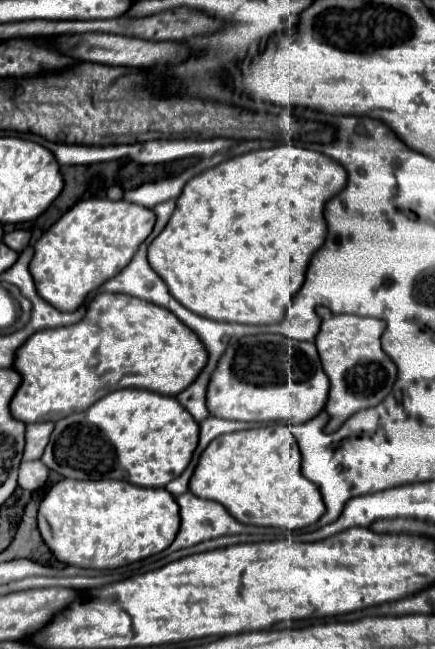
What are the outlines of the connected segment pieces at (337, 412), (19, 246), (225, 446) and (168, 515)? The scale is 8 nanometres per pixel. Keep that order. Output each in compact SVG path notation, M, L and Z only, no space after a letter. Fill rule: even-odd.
M317 307L315 311L323 321L321 331L315 337L315 345L321 357L323 371L331 383L329 401L325 405L325 411L329 413L325 433L333 433L357 411L379 405L391 393L397 369L381 349L379 339L387 327L385 321L359 315L335 315L327 307Z
M17 229L17 231L11 231L3 237L3 243L9 245L13 251L21 253L27 245L29 245L29 239L31 239L31 233L25 231L25 229Z
M285 423L235 431L211 441L199 457L189 489L197 497L221 503L245 525L301 529L325 513L319 489L301 475L301 453Z
M61 479L57 485L51 487L51 491L43 497L41 505L39 505L39 531L43 533L43 541L45 545L53 551L53 555L67 563L67 565L75 565L75 567L83 567L83 569L117 569L117 567L123 567L123 565L129 565L129 563L135 563L135 561L141 561L145 557L151 557L155 553L161 553L163 549L167 549L177 531L179 531L179 505L175 501L175 497L167 491L167 489L145 489L145 487L135 487L135 485L129 485L127 481L115 481L115 479L101 479L101 481L75 481L75 479Z

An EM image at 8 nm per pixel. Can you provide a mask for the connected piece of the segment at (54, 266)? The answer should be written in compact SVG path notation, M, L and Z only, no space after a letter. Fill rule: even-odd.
M111 199L75 203L35 243L29 271L39 297L59 311L75 311L93 289L115 277L133 259L139 245L153 231L153 225L155 213L135 203Z

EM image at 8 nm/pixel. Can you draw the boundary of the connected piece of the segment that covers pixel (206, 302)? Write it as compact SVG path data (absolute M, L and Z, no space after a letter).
M293 142L278 144L279 147L271 147L271 149L259 149L259 151L251 151L251 153L245 153L245 155L239 155L239 157L233 157L229 161L223 161L221 165L213 167L213 169L207 169L203 173L199 173L197 177L193 177L183 193L179 195L177 199L177 207L175 207L175 213L171 215L169 223L165 225L165 229L153 239L153 243L149 245L149 265L157 271L157 275L167 283L171 295L181 303L185 305L187 309L191 309L193 313L197 315L203 315L207 319L215 319L215 321L227 321L227 323L247 323L247 325L273 325L273 323L279 323L285 319L285 313L287 313L287 307L289 307L289 301L291 297L299 291L299 287L303 285L303 279L305 279L305 269L307 269L307 263L311 259L311 255L323 245L325 241L325 235L327 235L327 225L325 225L325 219L323 219L323 207L325 203L335 197L347 183L347 173L345 169L321 155L321 153L315 153L310 149L305 149L299 146L295 146Z

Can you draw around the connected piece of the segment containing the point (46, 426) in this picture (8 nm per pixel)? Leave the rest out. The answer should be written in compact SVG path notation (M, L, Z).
M31 423L31 425L27 425L23 461L35 461L41 457L53 427L55 427L53 423Z

